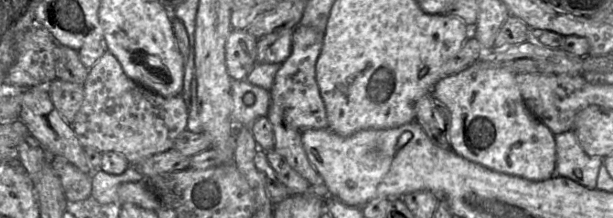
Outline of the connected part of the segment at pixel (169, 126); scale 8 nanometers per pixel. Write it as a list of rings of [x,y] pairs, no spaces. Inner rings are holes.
[[[107,51],[88,70],[83,103],[72,127],[83,147],[93,148],[101,153],[118,153],[133,166],[155,154],[172,149],[175,139],[186,130],[187,120],[188,108],[181,95],[164,97],[143,88],[125,75],[116,57]]]

